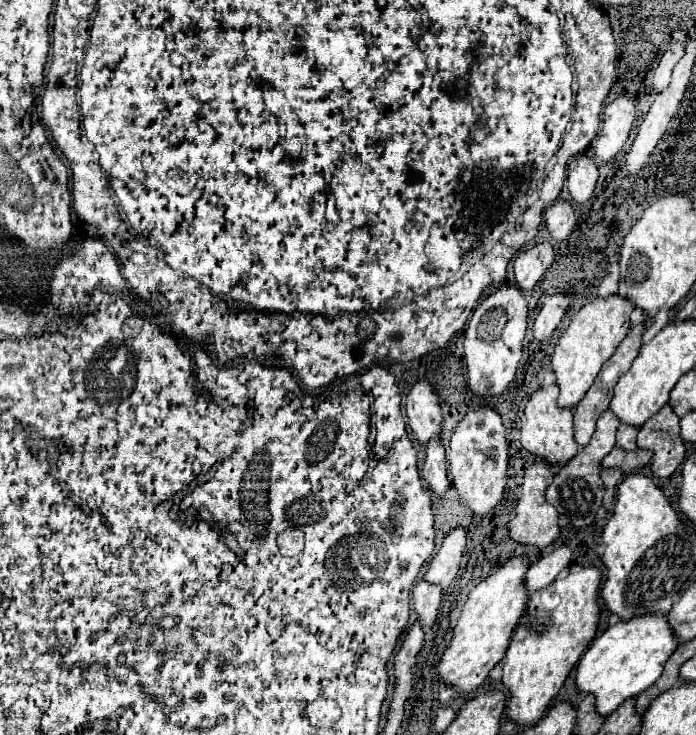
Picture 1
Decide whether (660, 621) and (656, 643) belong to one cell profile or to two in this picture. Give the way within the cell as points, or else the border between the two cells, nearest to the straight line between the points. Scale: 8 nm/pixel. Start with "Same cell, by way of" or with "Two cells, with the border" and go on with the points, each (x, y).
Same cell, by way of (653, 632)

